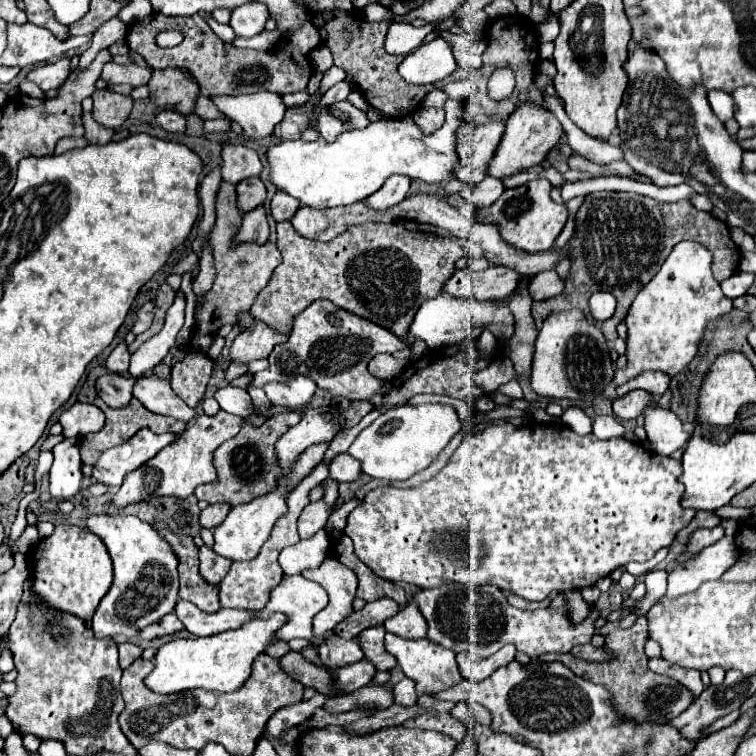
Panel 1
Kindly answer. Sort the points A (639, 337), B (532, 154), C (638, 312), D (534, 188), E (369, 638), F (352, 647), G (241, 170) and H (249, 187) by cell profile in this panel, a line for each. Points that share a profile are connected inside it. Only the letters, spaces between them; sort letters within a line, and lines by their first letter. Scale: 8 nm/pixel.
A C
B
D
E
F
G
H

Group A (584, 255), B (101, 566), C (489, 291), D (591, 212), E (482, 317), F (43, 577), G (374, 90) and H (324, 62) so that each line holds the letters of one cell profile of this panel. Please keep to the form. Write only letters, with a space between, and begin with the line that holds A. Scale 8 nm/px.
A D
B F
C
E
G
H

